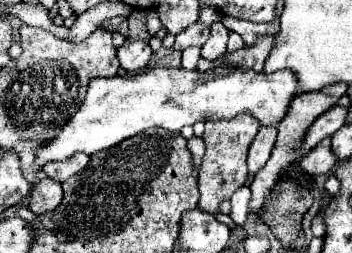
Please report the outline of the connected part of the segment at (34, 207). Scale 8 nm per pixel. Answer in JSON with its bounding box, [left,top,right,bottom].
[28,178,62,214]

